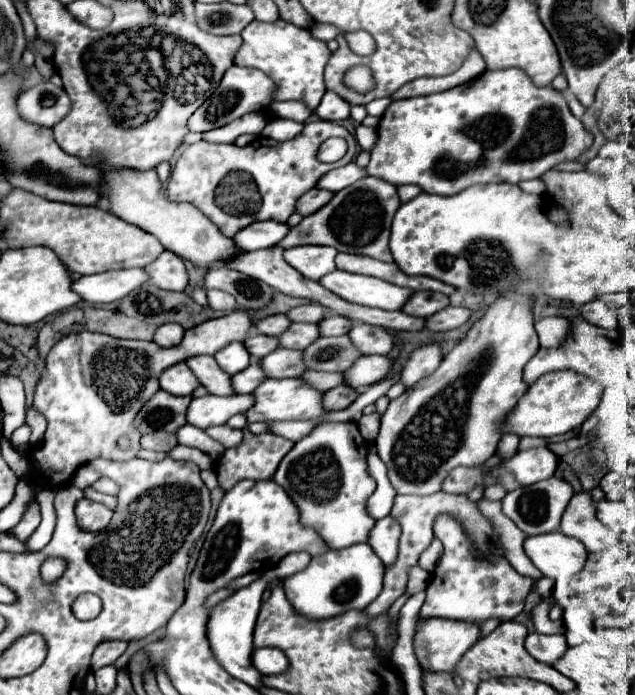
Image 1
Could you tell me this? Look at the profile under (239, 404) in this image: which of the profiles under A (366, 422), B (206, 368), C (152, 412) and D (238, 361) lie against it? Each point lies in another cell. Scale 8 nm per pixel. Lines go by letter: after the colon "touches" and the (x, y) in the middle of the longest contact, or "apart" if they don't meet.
A: apart
B: touches (221, 395)
C: touches (187, 409)
D: apart

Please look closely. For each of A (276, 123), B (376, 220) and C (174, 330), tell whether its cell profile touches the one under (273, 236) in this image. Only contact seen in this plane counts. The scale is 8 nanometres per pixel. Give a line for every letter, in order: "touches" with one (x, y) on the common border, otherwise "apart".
A: apart
B: touches (283, 237)
C: apart

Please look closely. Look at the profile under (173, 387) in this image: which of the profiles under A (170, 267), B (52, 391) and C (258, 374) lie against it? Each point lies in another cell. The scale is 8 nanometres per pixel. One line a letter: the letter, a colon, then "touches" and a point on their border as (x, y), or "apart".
A: apart
B: touches (167, 368)
C: apart

